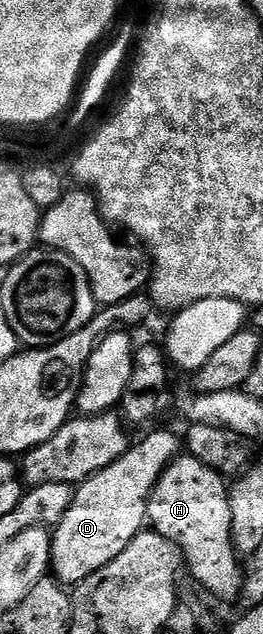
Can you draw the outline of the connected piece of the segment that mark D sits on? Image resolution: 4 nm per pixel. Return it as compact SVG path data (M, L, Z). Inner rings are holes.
M156 430L129 448L118 460L75 487L72 503L62 520L51 531L51 573L57 582L74 588L98 568L106 568L148 522L148 501L164 469L176 461L182 442L168 430Z

